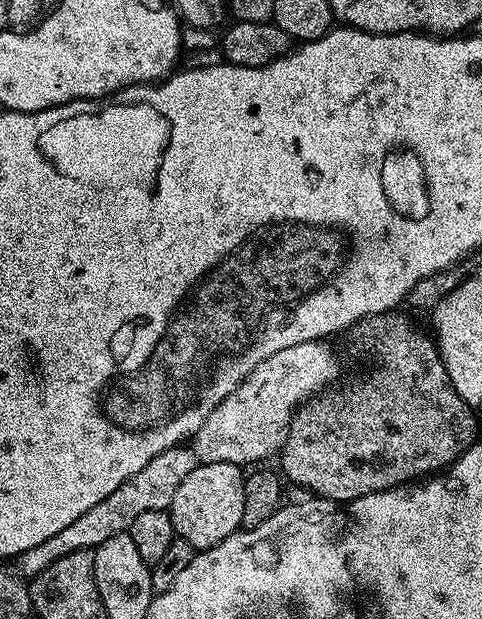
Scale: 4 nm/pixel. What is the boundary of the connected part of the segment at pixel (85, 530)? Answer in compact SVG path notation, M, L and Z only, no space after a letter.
M181 444L166 452L158 452L158 456L154 456L154 460L150 460L150 464L142 468L142 472L134 472L134 476L130 476L130 480L126 480L122 488L110 492L110 496L106 496L102 504L94 504L90 512L78 516L74 524L62 528L62 532L50 536L50 540L46 540L43 544L38 544L38 548L30 548L30 552L22 552L18 559L19 573L25 579L31 580L46 568L50 568L54 560L62 560L62 556L70 556L70 552L94 551L110 536L128 531L130 524L134 524L134 520L141 512L168 510L174 500L174 492L178 492L182 480L186 480L186 476L190 476L190 472L194 472L197 465L196 454L187 445Z

